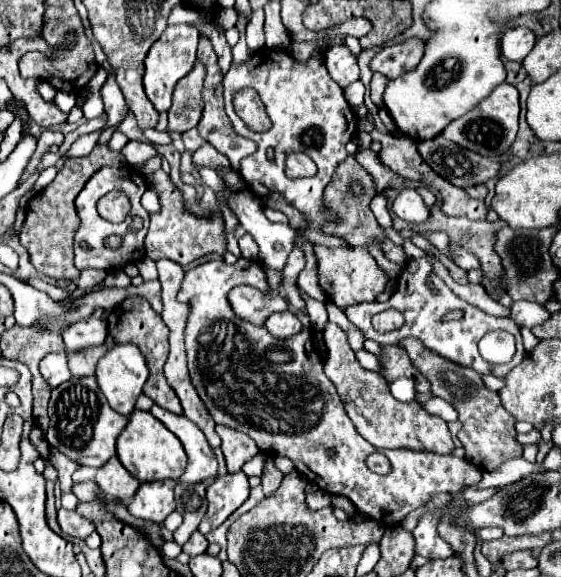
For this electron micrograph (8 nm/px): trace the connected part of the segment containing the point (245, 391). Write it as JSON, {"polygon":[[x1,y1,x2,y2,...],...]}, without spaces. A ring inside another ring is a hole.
{"polygon":[[243,258,233,266,225,264,223,260,211,260,211,262,205,262,187,270,181,282,181,290,177,292,179,302,191,304,191,316,185,328,185,348,187,348,191,382,217,424,249,434,257,442,261,452,265,454,271,454,271,456,279,454,279,456,291,458,295,464,295,470,301,472,309,482,317,482,317,486,323,492,349,498,355,504,357,514,377,520,377,522,381,520,381,516,387,514,387,522,385,522,387,526,395,526,403,522,409,512,413,512,419,506,425,506,439,492,453,494,453,492,461,492,463,488,477,486,481,482,481,470,463,458,445,456,445,454,429,454,429,452,419,452,419,450,405,450,405,448,383,450,383,454,389,458,393,466,393,470,387,476,377,476,375,472,371,472,365,464,365,458,371,452,377,452,377,448,369,444,355,430,353,422,345,414,343,402,335,386,323,374,323,358,313,346,311,330,303,327,299,336,277,340,265,328,257,328,257,326,251,326,249,322,243,322,241,318,235,316,227,300,229,290,241,284,253,286,261,290,263,294,269,292,269,282,267,282,265,272,261,270,261,264,253,260,243,260],[329,448,337,452,335,458,325,456]]}

